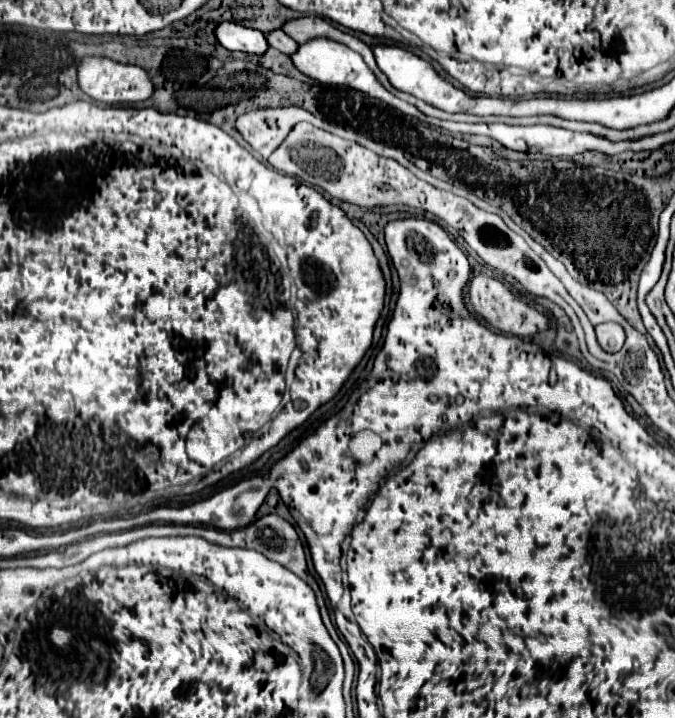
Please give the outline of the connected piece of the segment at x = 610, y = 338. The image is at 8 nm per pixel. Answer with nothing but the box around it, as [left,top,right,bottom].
[595,323,625,353]

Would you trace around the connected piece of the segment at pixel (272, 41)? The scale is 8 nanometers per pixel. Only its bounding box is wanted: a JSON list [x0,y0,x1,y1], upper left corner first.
[265,29,297,55]

